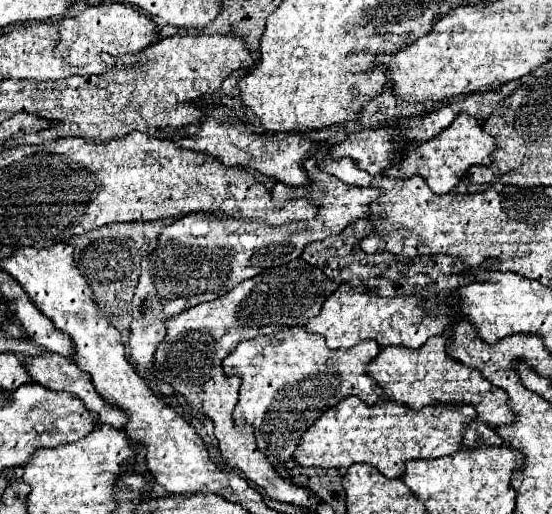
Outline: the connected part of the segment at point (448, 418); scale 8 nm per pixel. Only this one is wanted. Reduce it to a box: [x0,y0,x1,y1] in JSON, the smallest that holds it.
[294,396,476,478]

